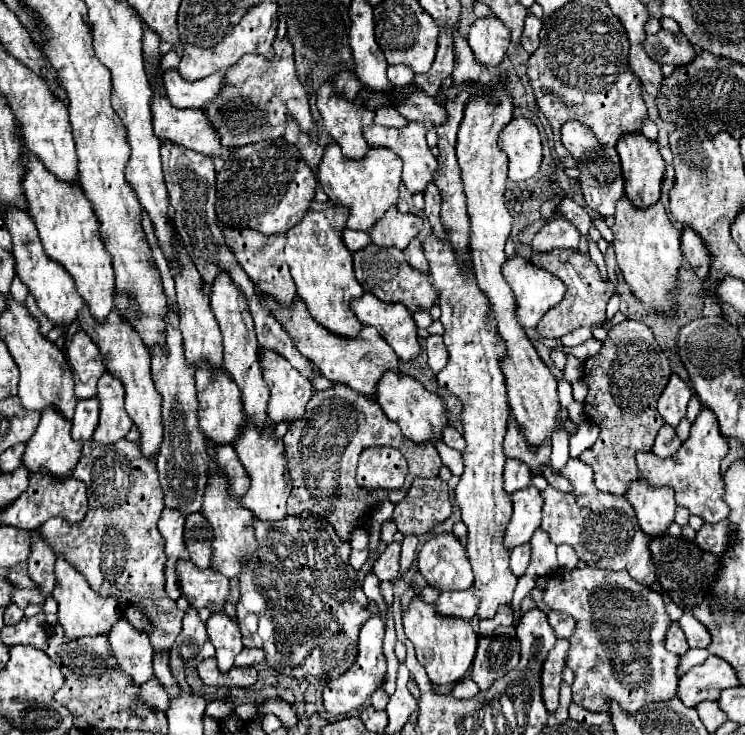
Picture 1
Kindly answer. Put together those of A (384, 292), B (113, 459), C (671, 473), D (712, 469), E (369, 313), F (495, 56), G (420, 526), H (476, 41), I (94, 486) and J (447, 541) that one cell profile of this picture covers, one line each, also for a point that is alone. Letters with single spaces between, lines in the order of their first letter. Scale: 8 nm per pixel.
A
B I
C D
E
F H
G
J

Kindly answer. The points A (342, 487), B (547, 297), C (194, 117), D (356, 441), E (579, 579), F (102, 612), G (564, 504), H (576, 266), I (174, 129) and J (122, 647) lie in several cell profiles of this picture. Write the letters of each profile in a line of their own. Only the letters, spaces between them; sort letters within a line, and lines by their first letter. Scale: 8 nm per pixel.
A D
B
C I
E
F
G
H
J

